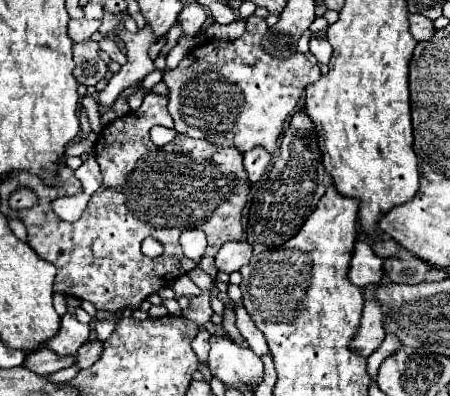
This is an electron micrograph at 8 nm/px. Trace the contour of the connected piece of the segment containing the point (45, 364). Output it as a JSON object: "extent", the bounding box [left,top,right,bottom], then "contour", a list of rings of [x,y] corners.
{"extent":[24,346,74,376],"contour":[[[46,346],[32,350],[32,352],[26,356],[26,360],[24,360],[24,366],[26,366],[28,370],[32,370],[34,374],[42,374],[42,376],[52,374],[52,372],[62,370],[62,368],[68,368],[68,366],[72,366],[72,364],[74,364],[74,358],[72,358],[72,356],[60,358],[58,354],[54,354],[54,352],[48,350]]]}

